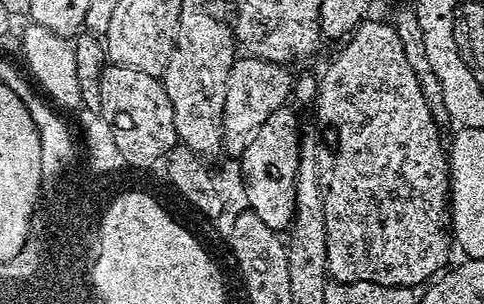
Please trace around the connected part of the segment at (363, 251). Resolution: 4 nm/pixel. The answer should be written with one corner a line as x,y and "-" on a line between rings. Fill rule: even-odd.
365,20
361,22
359,26
351,34
348,35
347,41
344,43
345,47
337,54
337,59
330,64
325,70
325,75
319,78
319,85
317,88
317,97
315,99
315,107
321,113
321,118
325,122
330,122
333,125
333,130
337,133
337,151
333,154
333,171
328,171
327,174
327,185
323,190
323,229
325,232
325,268
328,277
332,279
334,283
339,282
370,282
371,284
379,284
380,286
399,286
402,288
410,288
409,286
418,286
418,288
424,287
426,283
430,281
434,276
440,275
442,271
446,269
445,261
449,258
449,238
451,242
451,210
447,205
447,195
451,190
451,183
449,181
449,168
447,165
447,154
443,149
443,142
441,146
441,138
437,135
437,126
433,123
433,114
429,111
429,106
425,103
425,94
421,91
421,86
417,83
419,80
418,75
410,69
405,60
403,54
403,44
400,43
399,36
393,26
386,24
384,21
381,22
370,22

